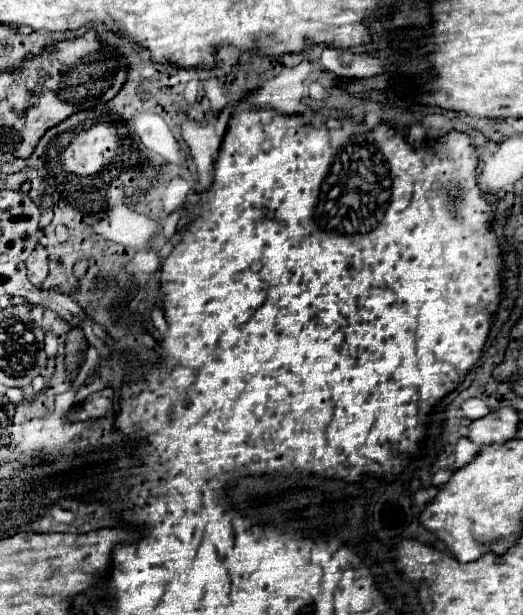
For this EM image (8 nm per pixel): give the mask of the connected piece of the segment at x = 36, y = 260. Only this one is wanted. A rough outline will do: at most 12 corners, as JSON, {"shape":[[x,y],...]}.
{"shape":[[38,245],[26,259],[28,279],[40,287],[48,275],[48,255]]}

